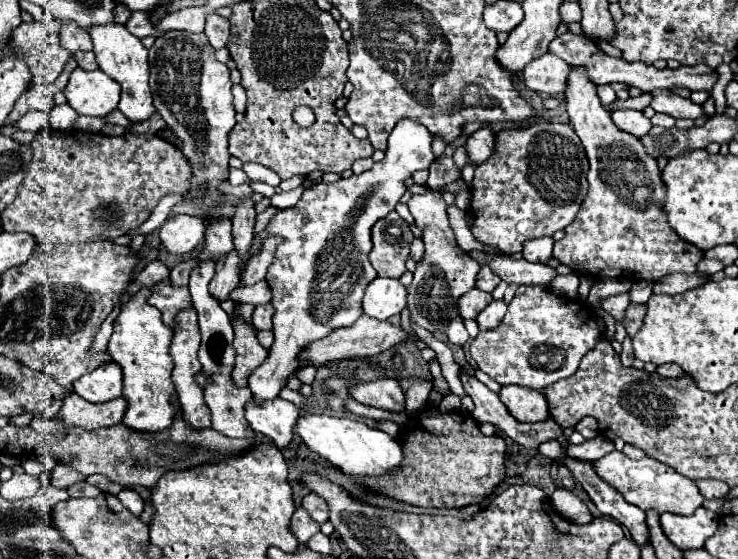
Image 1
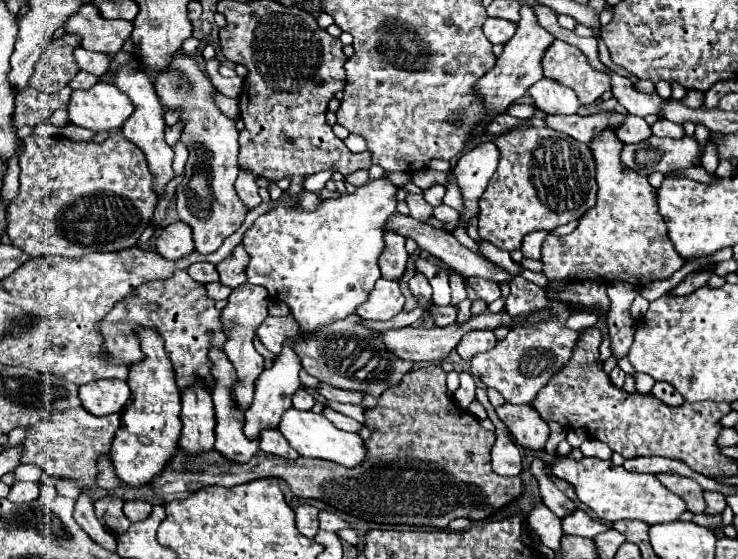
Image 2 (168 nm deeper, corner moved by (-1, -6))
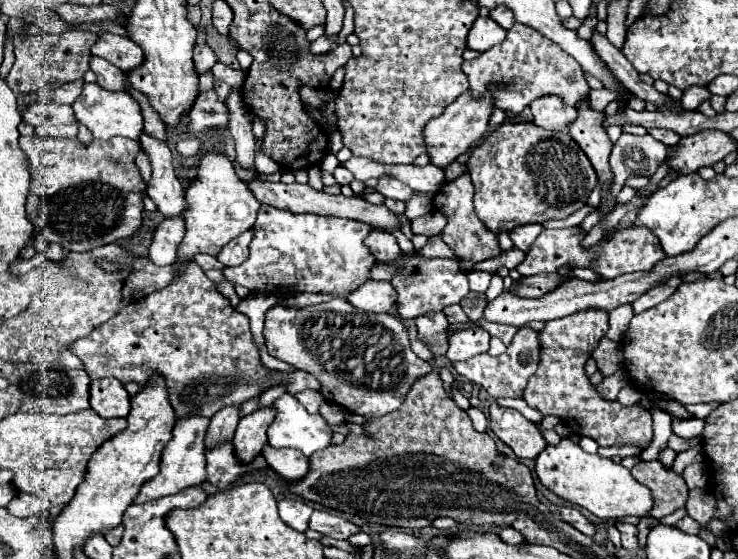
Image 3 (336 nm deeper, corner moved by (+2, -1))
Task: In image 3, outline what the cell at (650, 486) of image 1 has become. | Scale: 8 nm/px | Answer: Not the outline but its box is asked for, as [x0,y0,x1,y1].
[536,438,652,520]

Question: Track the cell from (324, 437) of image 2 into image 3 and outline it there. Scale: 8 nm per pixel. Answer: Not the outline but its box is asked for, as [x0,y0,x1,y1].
[268,394,332,456]

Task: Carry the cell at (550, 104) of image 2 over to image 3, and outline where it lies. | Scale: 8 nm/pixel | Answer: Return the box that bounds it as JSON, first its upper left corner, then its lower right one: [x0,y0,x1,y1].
[530,96,576,132]

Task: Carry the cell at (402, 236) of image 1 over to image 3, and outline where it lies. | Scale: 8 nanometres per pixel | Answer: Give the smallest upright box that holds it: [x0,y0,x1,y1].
[364,230,400,262]

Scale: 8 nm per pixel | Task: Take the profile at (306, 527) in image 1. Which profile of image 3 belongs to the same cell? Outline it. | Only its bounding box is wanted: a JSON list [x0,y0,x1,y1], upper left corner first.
[278,498,312,532]

